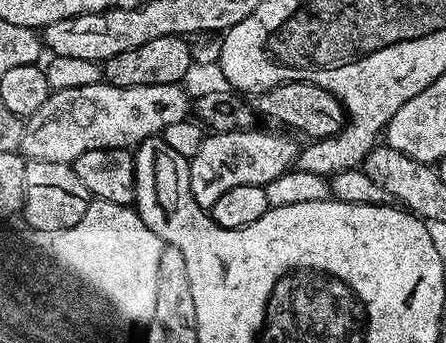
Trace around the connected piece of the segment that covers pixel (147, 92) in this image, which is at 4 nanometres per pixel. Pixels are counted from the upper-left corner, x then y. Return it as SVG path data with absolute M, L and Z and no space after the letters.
M102 82L95 85L78 86L73 89L61 89L52 91L51 97L42 104L41 110L37 110L32 116L26 117L23 125L23 137L19 143L22 155L27 160L44 160L45 162L61 162L62 164L74 165L77 158L81 158L81 154L85 154L85 150L105 150L106 148L125 148L134 149L135 145L143 140L148 140L150 136L162 134L165 126L173 126L173 122L181 122L188 119L189 116L189 96L182 92L179 84L162 84L161 86L129 86L123 89L121 86L113 86L112 84Z

